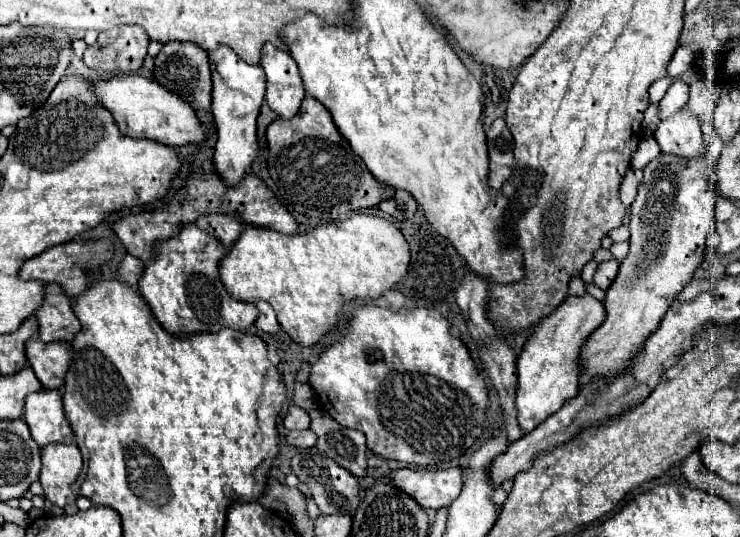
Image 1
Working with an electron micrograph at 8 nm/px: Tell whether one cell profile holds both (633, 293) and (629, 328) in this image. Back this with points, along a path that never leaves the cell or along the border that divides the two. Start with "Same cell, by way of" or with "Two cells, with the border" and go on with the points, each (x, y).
Same cell, by way of (629, 311)

